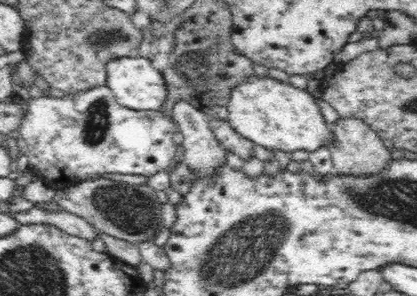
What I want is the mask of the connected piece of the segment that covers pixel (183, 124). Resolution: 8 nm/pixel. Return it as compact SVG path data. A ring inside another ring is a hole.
M177 99L172 117L178 131L183 135L180 148L184 151L184 162L191 172L209 177L221 165L225 165L226 151L210 129L209 117L205 113L187 100Z

